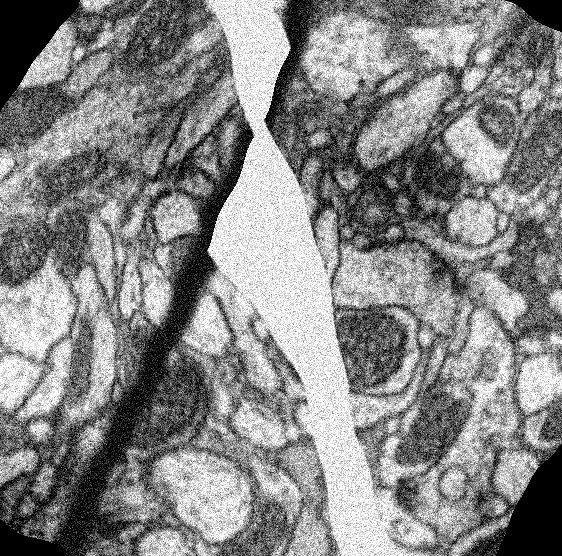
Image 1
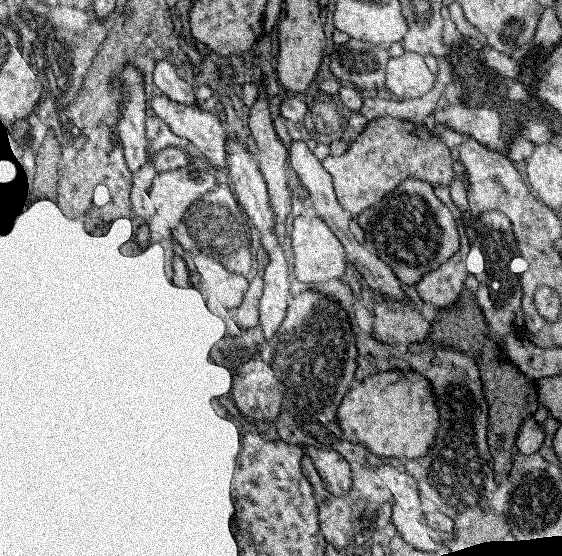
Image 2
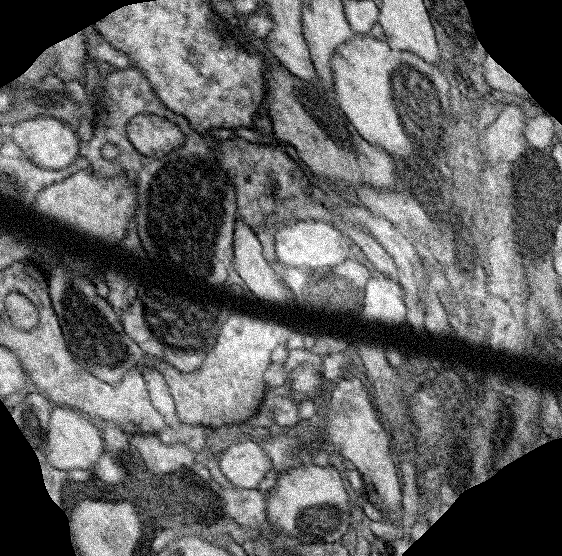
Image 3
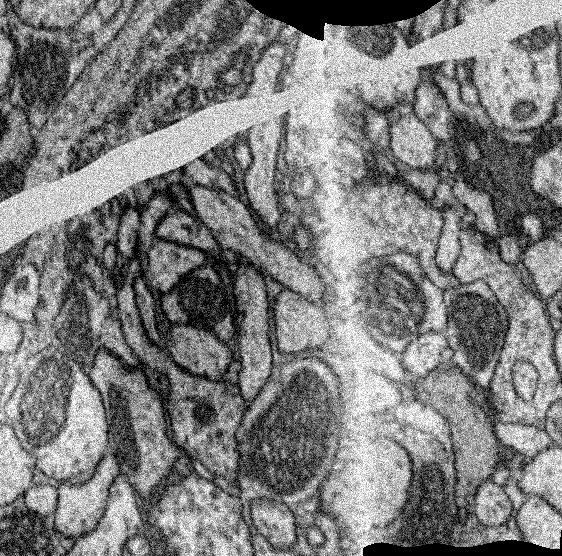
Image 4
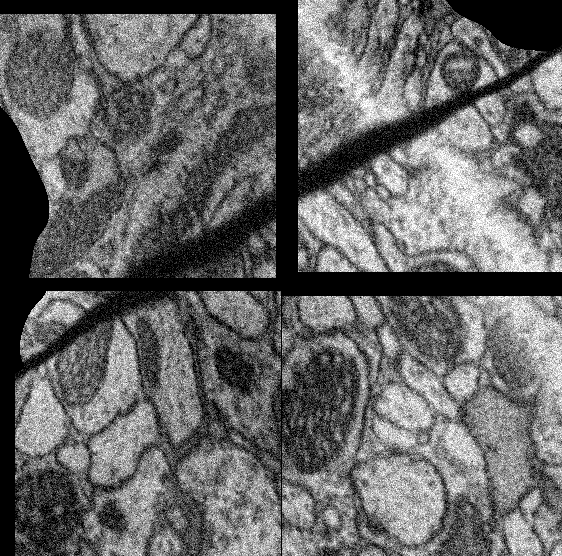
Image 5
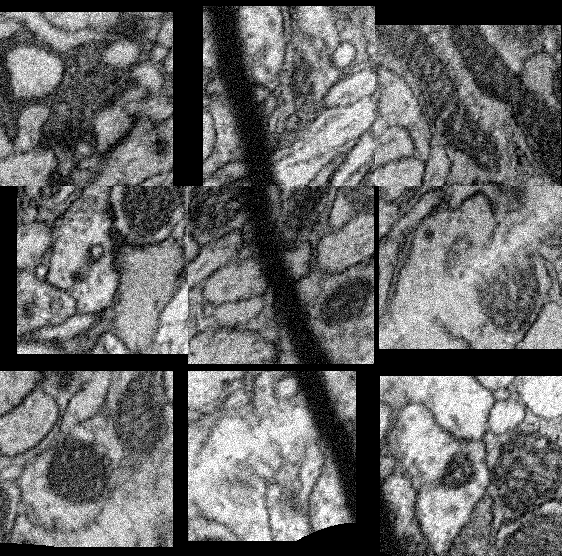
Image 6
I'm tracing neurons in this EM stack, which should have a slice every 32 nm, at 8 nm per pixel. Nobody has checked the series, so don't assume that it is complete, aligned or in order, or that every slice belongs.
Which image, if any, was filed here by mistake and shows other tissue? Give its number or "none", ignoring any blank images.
none

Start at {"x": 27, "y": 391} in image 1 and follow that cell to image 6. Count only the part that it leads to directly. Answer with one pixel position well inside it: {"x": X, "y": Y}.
{"x": 461, "y": 406}

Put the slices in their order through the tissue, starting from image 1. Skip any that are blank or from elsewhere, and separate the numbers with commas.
1, 2, 3, 4, 5, 6

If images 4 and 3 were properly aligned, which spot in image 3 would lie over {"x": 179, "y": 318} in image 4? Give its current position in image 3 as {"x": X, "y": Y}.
{"x": 342, "y": 267}

